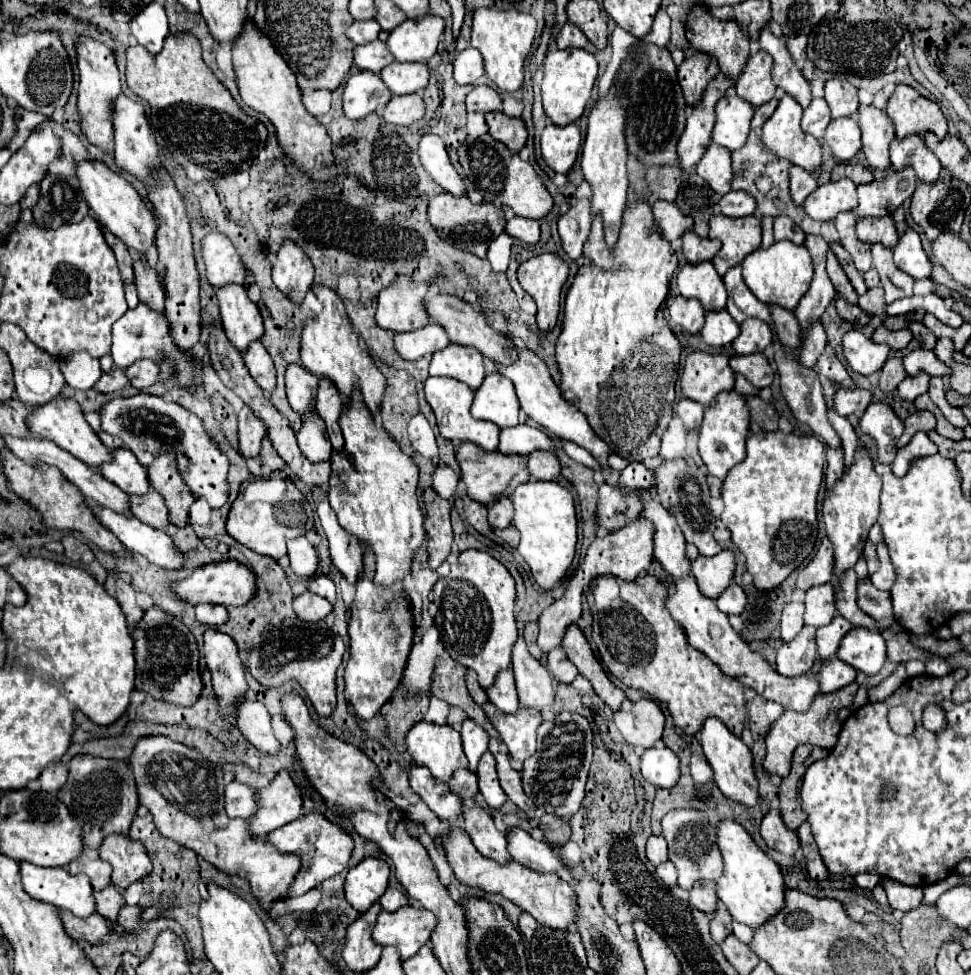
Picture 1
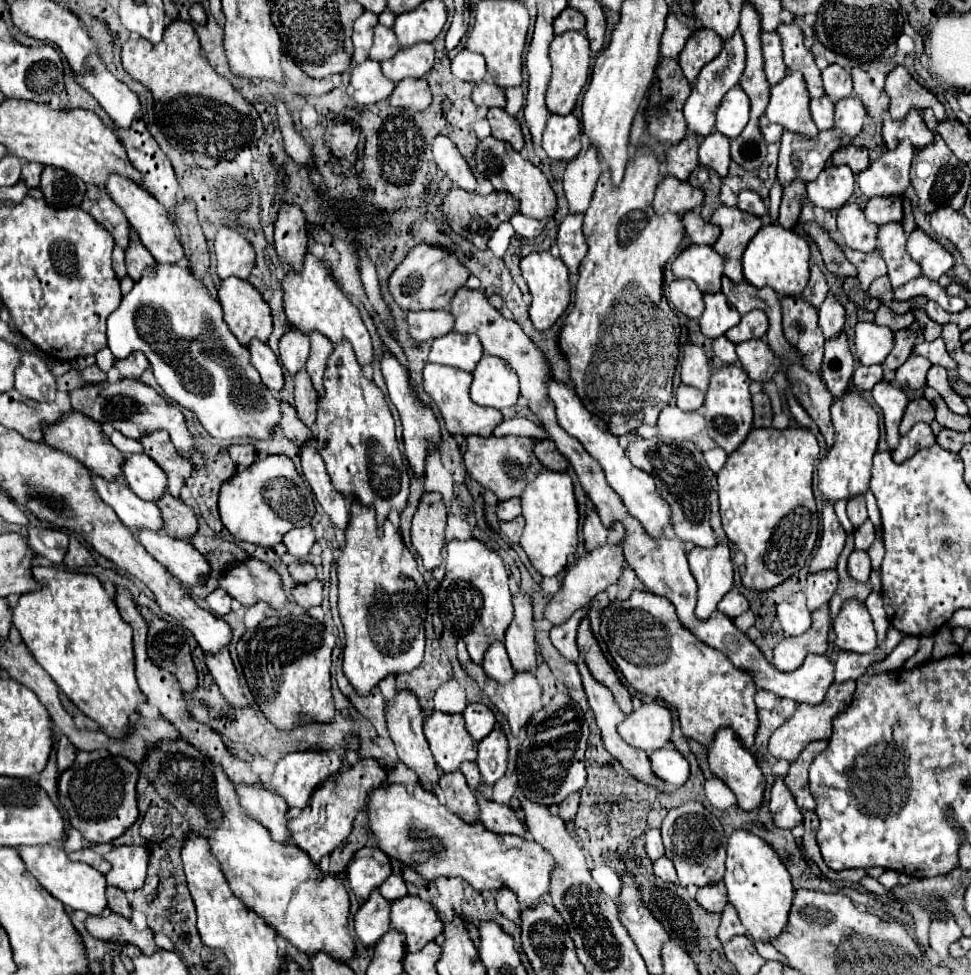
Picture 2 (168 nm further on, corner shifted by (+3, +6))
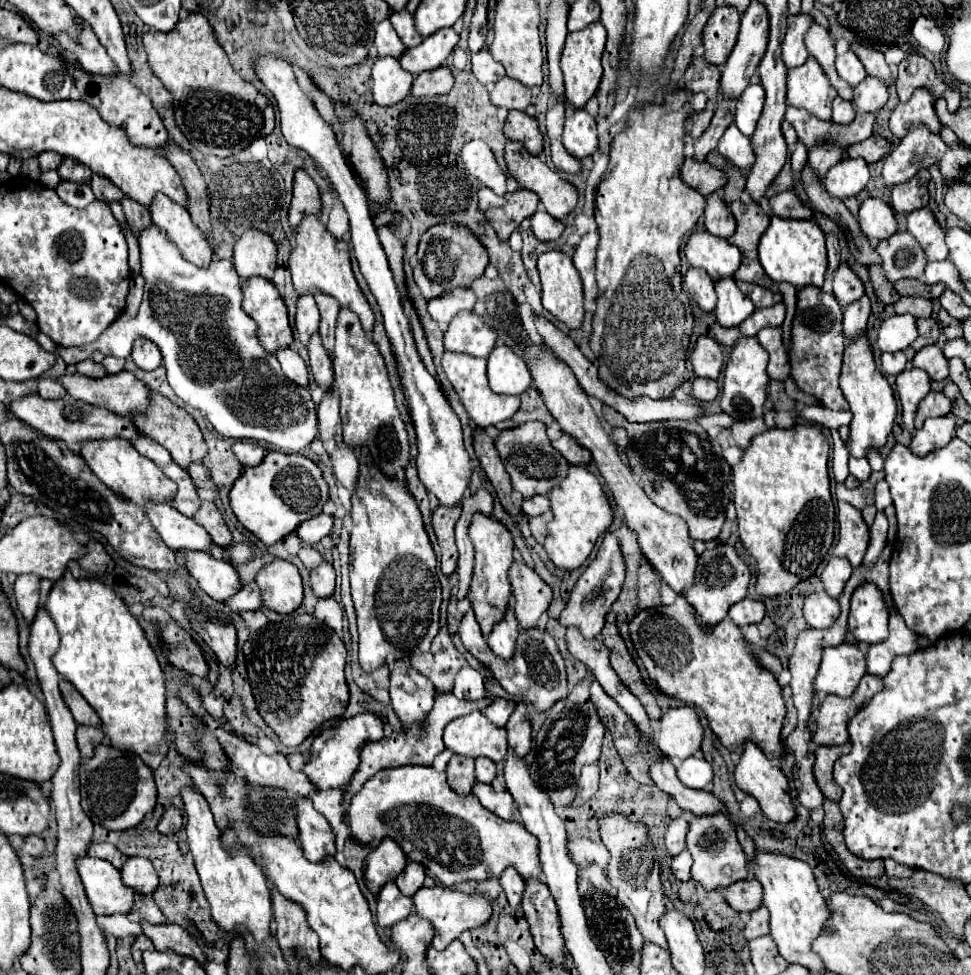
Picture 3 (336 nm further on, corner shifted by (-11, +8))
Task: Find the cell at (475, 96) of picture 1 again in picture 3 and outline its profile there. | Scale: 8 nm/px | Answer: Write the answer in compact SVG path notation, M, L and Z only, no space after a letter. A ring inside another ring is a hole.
M502 77L490 93L490 99L496 107L506 107L506 109L520 109L524 111L532 103L532 93L528 87L522 83L516 83L510 77Z

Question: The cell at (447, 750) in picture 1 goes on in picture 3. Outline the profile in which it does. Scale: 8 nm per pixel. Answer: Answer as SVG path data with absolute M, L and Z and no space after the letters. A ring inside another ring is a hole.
M480 711L450 721L444 729L444 745L462 757L488 757L500 763L508 751L506 731L492 727Z

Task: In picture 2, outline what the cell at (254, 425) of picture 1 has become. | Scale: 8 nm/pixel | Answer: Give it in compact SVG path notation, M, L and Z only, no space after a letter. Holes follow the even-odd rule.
M230 445L228 447L228 453L230 453L232 461L236 463L238 471L244 471L256 459L256 449L252 445Z

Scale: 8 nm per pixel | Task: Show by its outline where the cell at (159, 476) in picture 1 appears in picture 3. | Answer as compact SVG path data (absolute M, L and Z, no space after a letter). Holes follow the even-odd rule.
M152 393L148 415L146 415L146 417L136 417L136 419L134 419L134 425L136 425L136 429L138 429L140 433L144 433L144 435L148 435L150 439L154 439L154 441L158 441L160 445L164 445L164 447L170 451L172 459L174 459L182 469L186 469L190 463L200 463L200 461L206 457L206 453L208 453L208 447L206 447L206 443L204 443L204 439L202 439L200 427L198 427L198 423L194 421L194 417L192 417L188 411L180 409L178 405L174 405L170 399L166 399L166 397L160 395L160 393Z

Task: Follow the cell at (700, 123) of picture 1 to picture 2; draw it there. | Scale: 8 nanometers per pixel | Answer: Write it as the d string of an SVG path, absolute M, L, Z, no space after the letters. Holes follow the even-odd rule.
M734 33L734 37L730 37L730 41L724 41L724 49L708 65L702 67L698 79L692 85L692 95L688 97L686 107L684 107L684 117L686 117L688 129L692 133L708 135L708 133L714 131L714 121L716 121L718 105L720 105L724 93L730 91L740 81L740 75L744 71L744 57L746 57L746 53L744 53L742 35Z

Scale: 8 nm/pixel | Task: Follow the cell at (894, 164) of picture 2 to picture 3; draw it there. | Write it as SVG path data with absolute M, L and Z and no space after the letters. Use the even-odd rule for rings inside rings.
M914 123L900 145L884 157L882 179L888 187L910 181L920 169L938 163L938 157L944 155L946 145L940 135L932 135L928 127Z

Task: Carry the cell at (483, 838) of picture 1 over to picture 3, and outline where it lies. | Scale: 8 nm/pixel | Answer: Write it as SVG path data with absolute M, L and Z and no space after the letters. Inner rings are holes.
M454 755L446 767L446 775L448 775L448 785L458 793L458 795L470 795L472 787L476 783L474 777L474 761L472 759L464 759L460 755Z

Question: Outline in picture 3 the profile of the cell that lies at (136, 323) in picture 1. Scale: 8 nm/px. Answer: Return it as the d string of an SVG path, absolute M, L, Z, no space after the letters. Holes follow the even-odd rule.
M156 225L144 229L138 243L146 279L138 315L122 313L96 345L80 349L58 347L58 355L74 365L88 359L92 351L128 357L136 339L150 339L162 353L174 393L190 407L202 411L222 437L254 439L276 445L286 453L296 453L310 445L318 435L310 391L292 383L282 373L276 355L260 347L256 323L240 307L240 277L232 261L220 259L208 267L196 267L176 251L174 243L168 243Z

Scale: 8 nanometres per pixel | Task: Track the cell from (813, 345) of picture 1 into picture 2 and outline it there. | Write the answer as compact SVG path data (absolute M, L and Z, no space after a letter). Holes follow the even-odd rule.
M812 265L810 273L812 273L810 275L810 283L806 285L802 297L806 301L810 301L814 307L820 307L822 301L826 299L826 295L828 295L828 285L826 285L826 279L824 279L824 275L822 275L818 265Z

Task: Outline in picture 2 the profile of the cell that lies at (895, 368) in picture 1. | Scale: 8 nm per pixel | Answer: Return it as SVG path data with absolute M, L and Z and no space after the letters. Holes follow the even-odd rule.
M900 329L898 333L894 333L894 349L888 353L884 367L896 371L912 353L914 345L916 345L916 333L912 329Z

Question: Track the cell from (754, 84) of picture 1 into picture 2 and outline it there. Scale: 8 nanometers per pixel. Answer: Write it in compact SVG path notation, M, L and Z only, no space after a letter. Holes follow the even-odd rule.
M762 33L762 49L764 49L764 65L766 77L770 85L780 83L786 77L786 65L782 59L782 39L778 33Z

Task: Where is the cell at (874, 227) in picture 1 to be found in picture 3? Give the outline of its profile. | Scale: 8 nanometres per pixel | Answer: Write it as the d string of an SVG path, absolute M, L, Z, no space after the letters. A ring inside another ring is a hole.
M918 171L914 179L908 183L896 185L890 195L890 207L894 213L912 213L916 209L922 209L928 205L928 183L930 183L930 173Z

